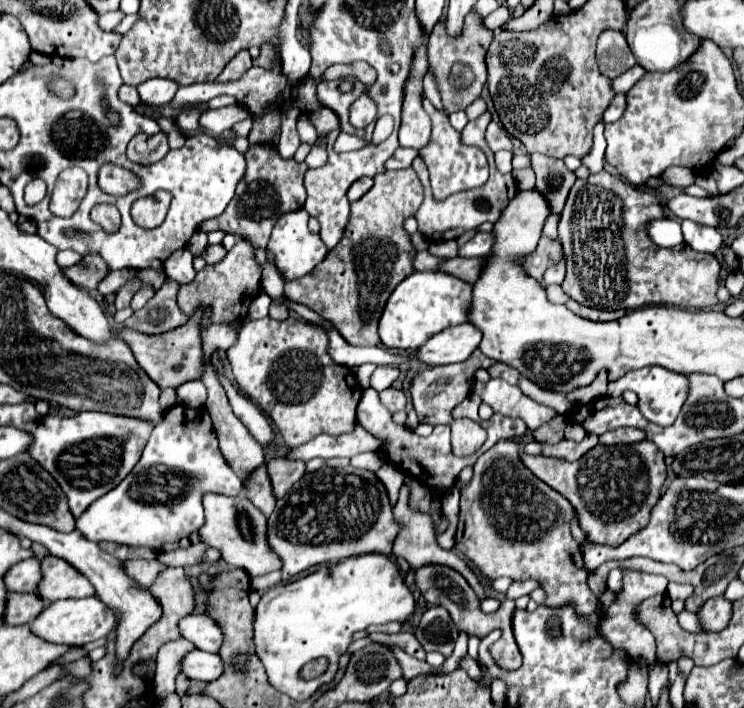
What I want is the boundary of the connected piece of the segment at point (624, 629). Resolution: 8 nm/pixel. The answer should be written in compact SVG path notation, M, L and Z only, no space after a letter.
M621 569L623 571L623 587L621 591L615 595L613 605L607 611L607 617L601 625L601 633L609 639L611 645L629 651L631 659L635 663L645 663L651 665L655 663L655 639L651 635L651 631L639 623L637 619L637 607L651 595L657 595L659 591L667 589L667 579L663 575L653 575L653 573L643 573L643 571L631 571L631 569Z

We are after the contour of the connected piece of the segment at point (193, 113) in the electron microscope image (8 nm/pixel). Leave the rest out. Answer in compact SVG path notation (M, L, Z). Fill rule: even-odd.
M195 107L183 109L183 111L178 114L177 125L181 127L181 131L183 131L185 135L195 135L195 133L199 131L199 121L197 121L199 115L201 115L201 111L195 109Z

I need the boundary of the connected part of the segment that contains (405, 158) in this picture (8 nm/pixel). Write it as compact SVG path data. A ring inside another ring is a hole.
M399 147L399 149L385 161L385 169L405 169L405 167L409 167L409 165L413 163L415 157L417 157L417 151Z

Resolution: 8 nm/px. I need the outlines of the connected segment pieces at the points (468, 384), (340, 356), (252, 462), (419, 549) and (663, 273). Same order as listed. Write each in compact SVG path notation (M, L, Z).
M475 349L471 353L471 357L463 363L455 363L455 365L443 365L443 367L433 367L433 369L425 369L423 373L415 375L411 381L411 399L413 399L413 407L419 415L421 423L429 423L429 425L449 425L453 421L451 411L471 393L473 383L475 383L475 371L477 367L487 369L491 367L495 361L485 357L479 349Z
M327 329L327 333L329 333L329 355L339 365L355 367L355 365L363 365L363 363L375 363L375 365L405 363L403 357L395 357L389 351L379 349L379 347L353 347L339 335L337 329Z
M205 361L205 373L203 373L203 379L201 381L205 383L205 387L209 391L205 409L211 415L213 429L215 429L217 439L219 439L219 449L221 449L223 457L227 459L227 463L231 465L231 469L237 473L237 477L239 479L245 479L247 477L247 471L253 471L255 467L259 467L259 465L265 463L263 447L259 447L259 443L255 443L255 439L251 439L251 435L247 435L247 427L243 427L243 423L239 423L239 419L231 411L231 405L227 403L227 395L225 395L221 383L215 379L215 365L213 363Z
M403 487L401 493L399 493L399 501L397 501L395 509L393 509L393 517L395 517L395 521L401 525L401 529L399 529L399 533L397 533L395 541L393 541L393 555L405 557L413 569L423 567L423 565L427 565L427 563L453 567L455 571L459 571L459 573L471 583L471 587L477 591L479 599L483 599L483 597L485 597L485 595L483 595L483 585L477 581L477 577L475 577L473 571L467 567L467 563L465 563L455 551L445 551L445 549L441 549L441 547L437 545L437 535L435 535L433 519L431 519L429 515L425 515L425 513L415 513L415 511L411 511L409 505L407 505L407 501L409 501L409 489Z
M609 171L577 179L559 219L559 241L567 257L563 291L577 303L595 309L645 305L705 309L717 305L719 259L711 253L697 253L685 243L673 249L655 247L643 231L643 223L655 217L665 217L657 197L637 191Z

